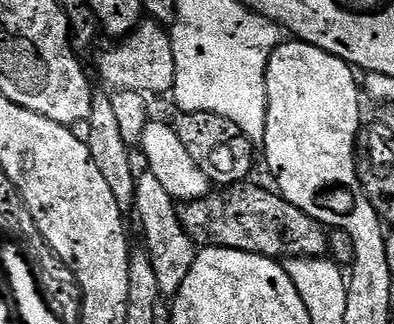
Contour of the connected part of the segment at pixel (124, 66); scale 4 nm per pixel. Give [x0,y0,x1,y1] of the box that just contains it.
[100,18,176,93]

